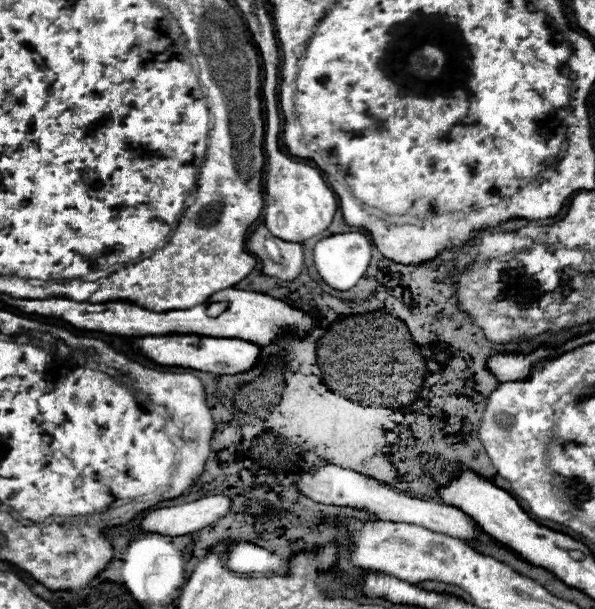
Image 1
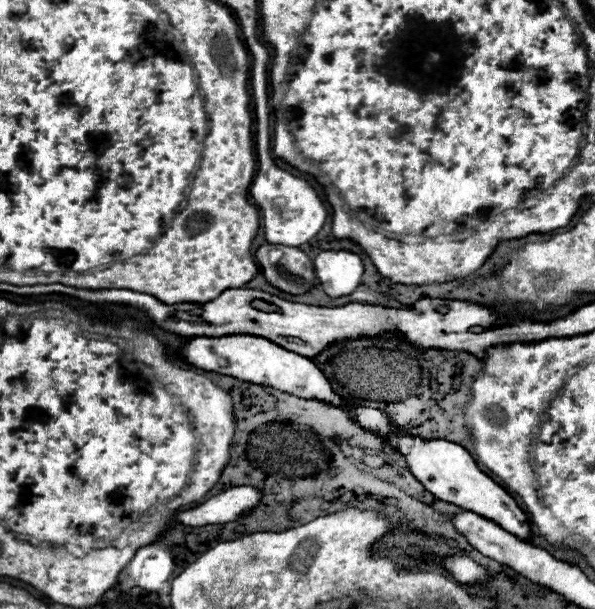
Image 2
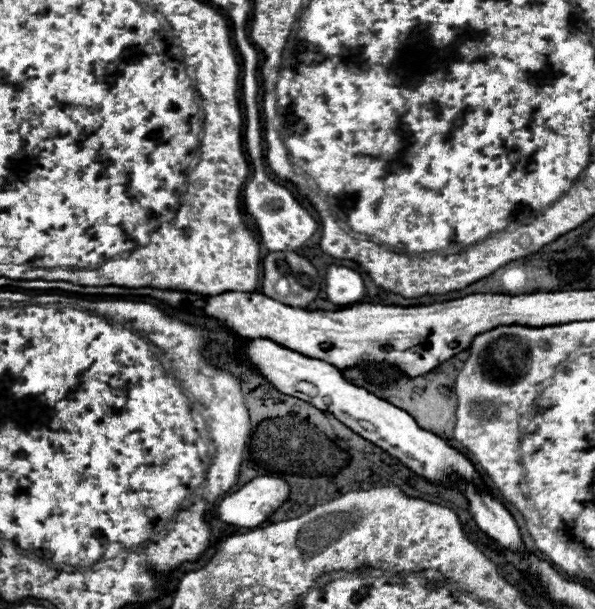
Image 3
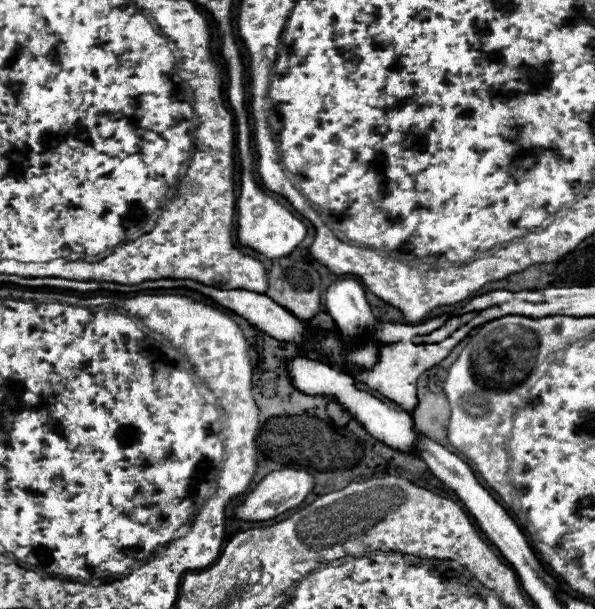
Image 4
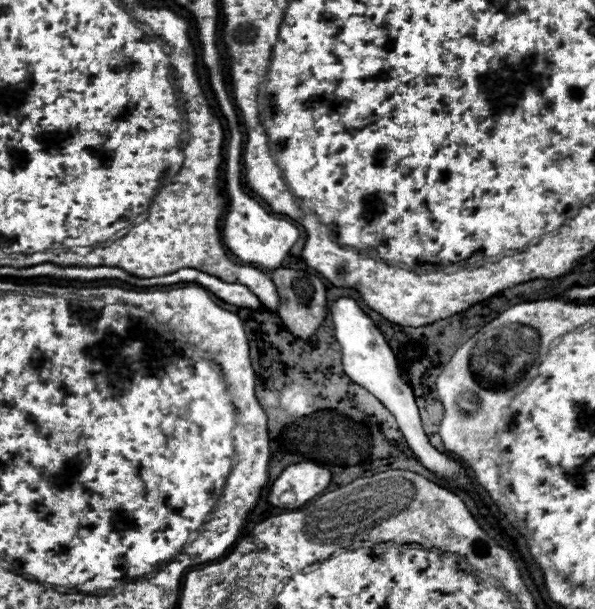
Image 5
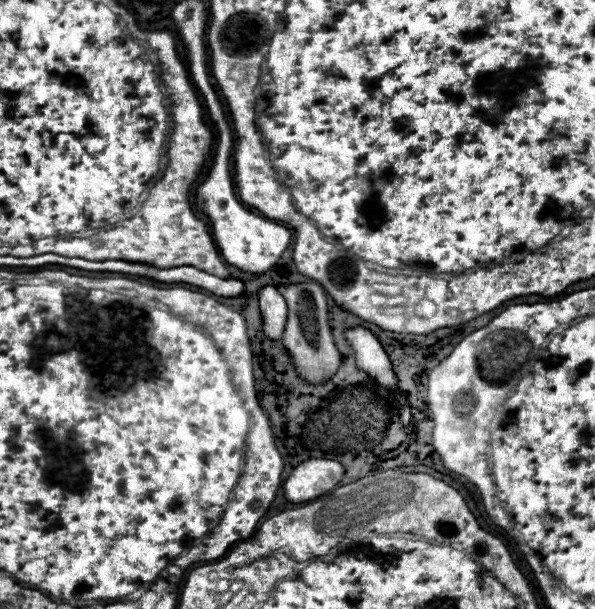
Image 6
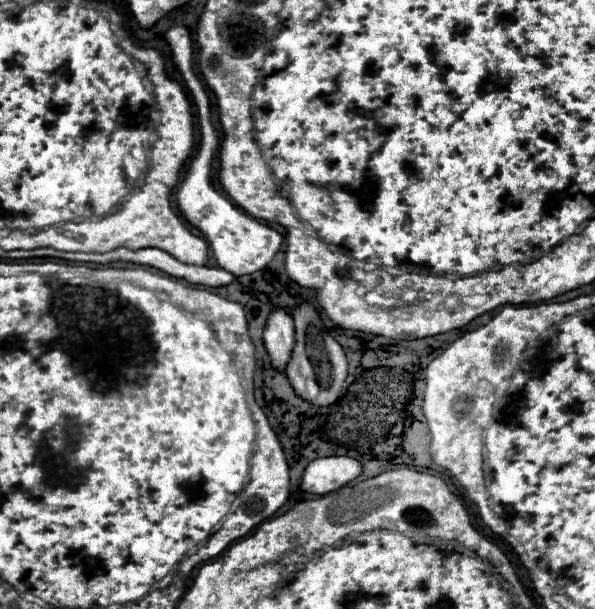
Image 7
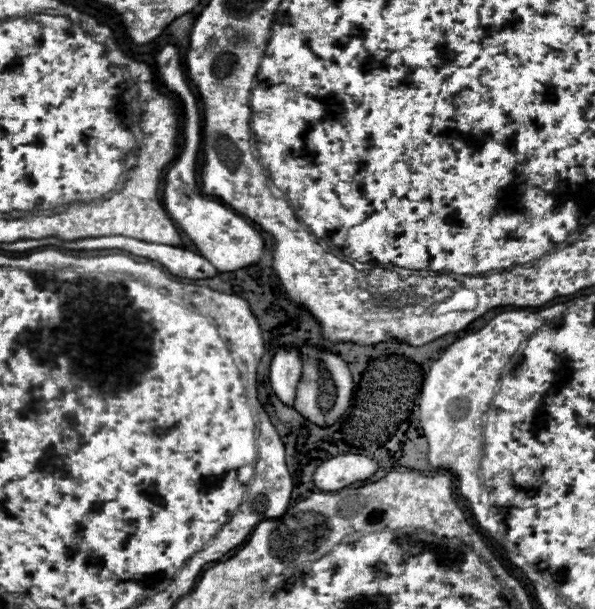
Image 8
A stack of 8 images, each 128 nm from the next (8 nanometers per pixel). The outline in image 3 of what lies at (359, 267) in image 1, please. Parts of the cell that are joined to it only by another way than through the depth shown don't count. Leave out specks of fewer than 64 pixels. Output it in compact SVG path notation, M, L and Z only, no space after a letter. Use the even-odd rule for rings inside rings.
M328 266L326 270L326 296L336 306L360 304L366 296L362 276L346 266Z

